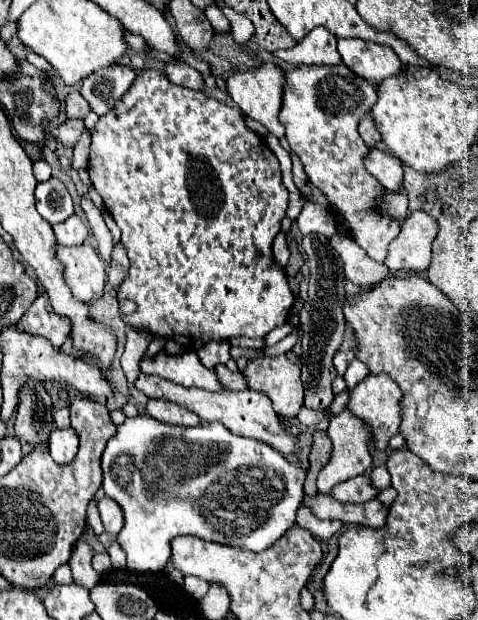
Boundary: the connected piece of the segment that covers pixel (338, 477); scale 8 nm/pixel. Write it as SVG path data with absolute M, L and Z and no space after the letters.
M344 409L340 415L330 419L328 437L332 441L332 453L330 453L330 461L326 463L326 467L320 471L320 475L316 479L316 487L320 493L328 493L330 487L334 487L334 483L342 483L350 477L356 477L356 475L368 471L372 465L372 457L368 453L370 427L366 427L366 425L362 425L362 421L354 419L354 415L350 415L348 409Z

